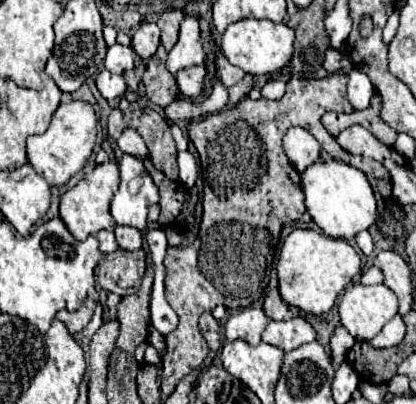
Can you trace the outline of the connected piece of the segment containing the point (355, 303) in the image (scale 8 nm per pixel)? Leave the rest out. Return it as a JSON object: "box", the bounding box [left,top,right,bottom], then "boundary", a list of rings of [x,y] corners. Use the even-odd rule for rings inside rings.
{"box":[340,285,398,341],"boundary":[[[350,285],[340,297],[340,323],[358,341],[374,339],[382,327],[398,313],[398,297],[382,285]]]}

